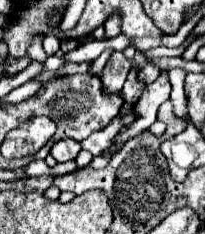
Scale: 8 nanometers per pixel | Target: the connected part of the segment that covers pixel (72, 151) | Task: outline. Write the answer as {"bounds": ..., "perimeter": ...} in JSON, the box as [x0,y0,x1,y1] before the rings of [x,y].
{"bounds":[51,140,81,162],"perimeter":[[[59,140],[59,142],[51,148],[51,156],[53,156],[57,162],[75,160],[79,152],[81,152],[81,144],[79,144],[79,142],[73,142],[73,140]]]}

